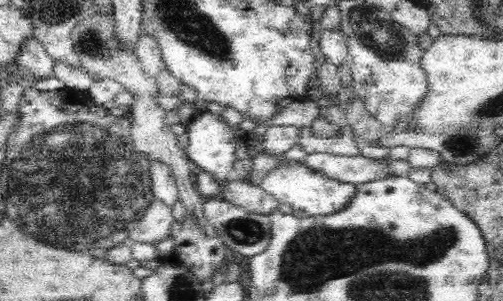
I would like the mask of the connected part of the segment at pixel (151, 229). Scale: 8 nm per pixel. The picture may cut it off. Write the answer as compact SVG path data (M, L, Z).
M155 200L144 212L142 220L130 230L129 238L135 243L160 245L171 234L174 224L170 209Z

